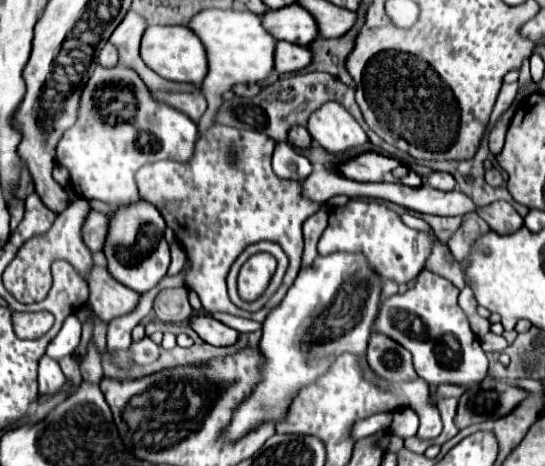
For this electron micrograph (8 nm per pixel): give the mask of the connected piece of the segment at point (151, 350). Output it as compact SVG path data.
M144 337L140 341L132 343L132 351L134 351L134 359L140 363L140 365L148 365L148 363L154 363L159 357L159 346L154 345L148 337Z

